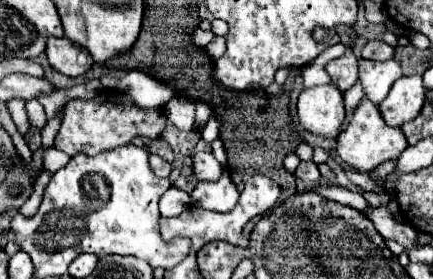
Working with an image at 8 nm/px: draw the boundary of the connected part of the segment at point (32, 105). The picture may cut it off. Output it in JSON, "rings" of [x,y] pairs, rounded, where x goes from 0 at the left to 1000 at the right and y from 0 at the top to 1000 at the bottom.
{"rings":[[[67,355],[67,362],[58,362],[58,376],[62,376],[62,419],[67,419],[67,441],[72,448],[104,448],[109,441],[109,427],[104,427],[104,398],[99,398],[99,384],[95,384],[95,369],[85,362],[85,355]]]}

